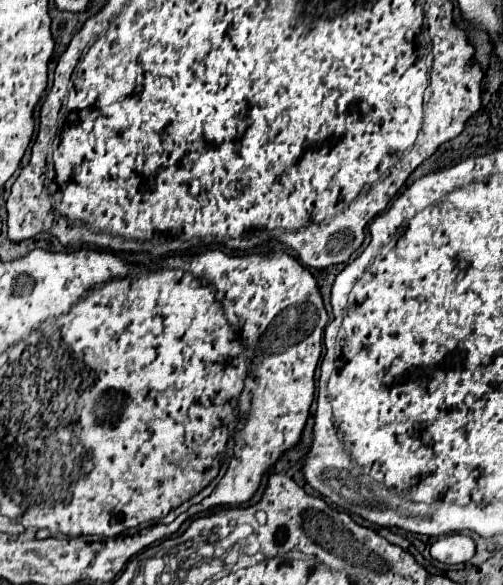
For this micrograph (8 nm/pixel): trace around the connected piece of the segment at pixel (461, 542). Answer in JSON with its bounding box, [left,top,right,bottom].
[431,534,475,564]

